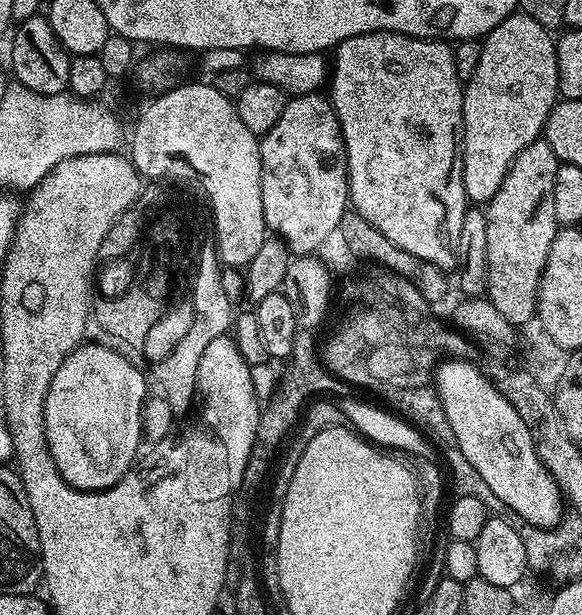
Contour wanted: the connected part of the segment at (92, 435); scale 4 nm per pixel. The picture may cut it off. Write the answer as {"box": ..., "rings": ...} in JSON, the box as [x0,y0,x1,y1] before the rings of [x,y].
{"box":[44,343,147,492],"rings":[[[82,343],[64,357],[44,401],[45,444],[64,481],[81,492],[101,492],[125,476],[141,444],[141,409],[147,396],[138,366],[110,346]]]}

